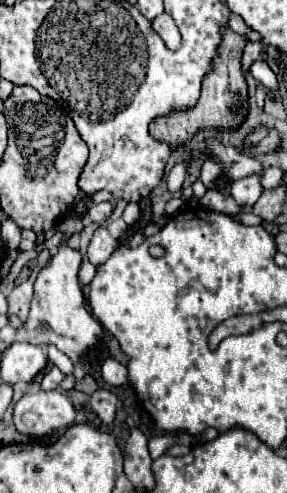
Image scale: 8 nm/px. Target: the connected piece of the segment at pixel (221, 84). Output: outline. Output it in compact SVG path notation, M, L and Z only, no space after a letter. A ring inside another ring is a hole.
M221 27L221 43L217 49L217 57L211 61L211 69L203 77L201 97L197 105L191 109L179 109L169 115L155 117L149 125L149 133L155 139L167 141L169 145L181 145L181 143L187 143L197 129L239 127L247 115L247 83L243 79L243 69L241 69L243 45L245 45L245 39L241 35L233 33L229 27Z

